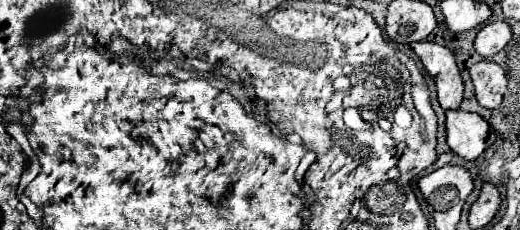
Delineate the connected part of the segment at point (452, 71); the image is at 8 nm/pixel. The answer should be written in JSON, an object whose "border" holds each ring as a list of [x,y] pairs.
{"border":[[[435,41],[411,43],[411,49],[417,53],[427,73],[435,79],[439,105],[443,109],[459,109],[463,99],[463,81],[453,53]]]}

